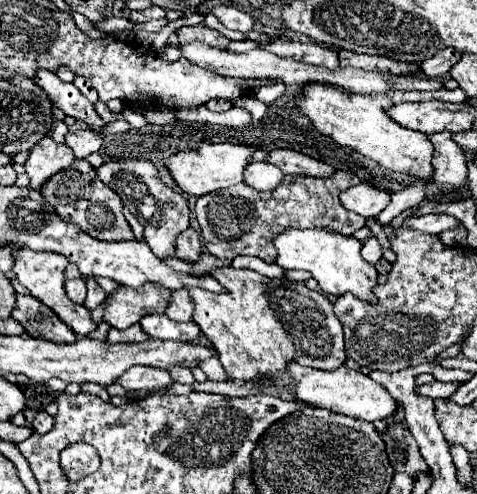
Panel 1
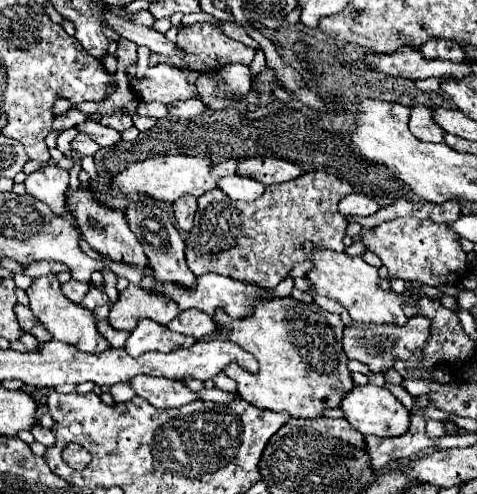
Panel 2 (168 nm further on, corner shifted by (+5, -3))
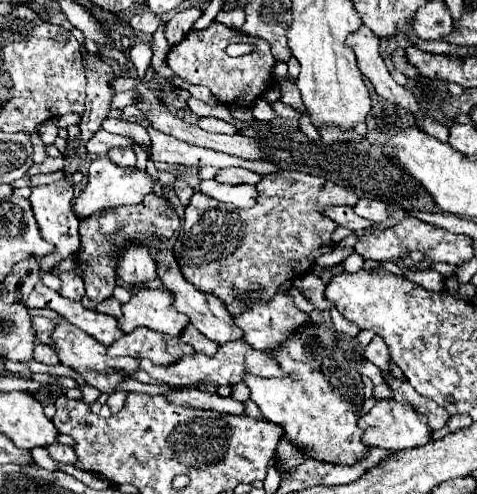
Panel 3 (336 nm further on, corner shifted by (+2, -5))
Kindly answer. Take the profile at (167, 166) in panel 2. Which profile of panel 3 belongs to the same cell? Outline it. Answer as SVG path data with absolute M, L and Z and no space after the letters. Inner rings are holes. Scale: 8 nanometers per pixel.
M96 157L88 169L88 183L72 205L72 213L76 217L88 217L96 211L104 211L116 205L138 205L148 193L152 193L152 185L154 181L148 173L138 169L134 169L134 173L128 173L126 169L116 169L108 157Z

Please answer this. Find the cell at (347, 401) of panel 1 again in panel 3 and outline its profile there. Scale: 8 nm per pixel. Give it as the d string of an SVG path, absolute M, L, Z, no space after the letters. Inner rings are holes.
M392 399L378 401L372 407L372 411L368 411L364 417L360 417L358 425L362 425L362 429L364 429L364 435L362 435L364 445L382 447L382 449L388 449L388 451L400 451L400 449L426 445L430 441L430 433L432 433L424 415L420 415L412 409L404 409L400 403L396 403Z

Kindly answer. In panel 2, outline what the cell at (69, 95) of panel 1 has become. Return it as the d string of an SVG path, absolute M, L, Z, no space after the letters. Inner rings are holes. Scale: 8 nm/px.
M83 121L83 123L75 125L75 129L77 129L79 133L89 135L89 137L91 137L95 143L99 143L101 147L113 147L113 145L117 145L117 143L121 141L121 133L119 133L119 131L115 131L115 129L111 129L111 127L103 127L103 125L97 123L97 121Z

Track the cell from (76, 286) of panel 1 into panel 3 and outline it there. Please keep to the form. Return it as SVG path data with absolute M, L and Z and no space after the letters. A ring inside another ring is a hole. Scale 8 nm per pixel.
M74 269L58 273L58 277L62 281L62 287L58 291L62 297L76 299L76 301L80 301L80 297L84 297L84 281L82 281L82 277Z

